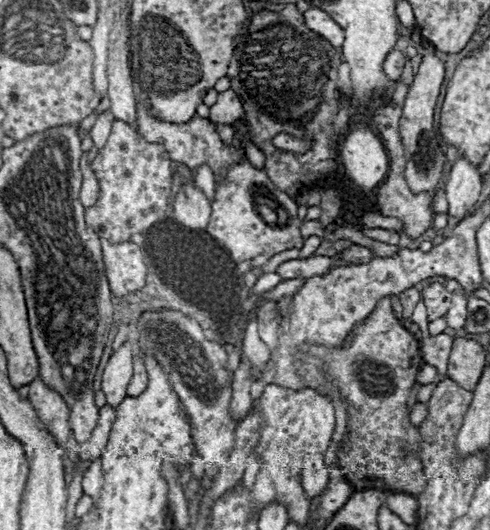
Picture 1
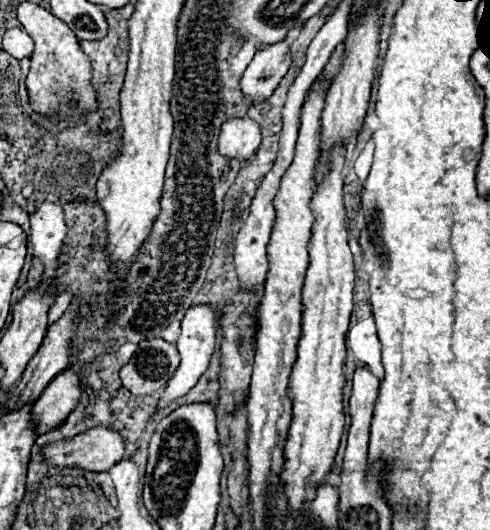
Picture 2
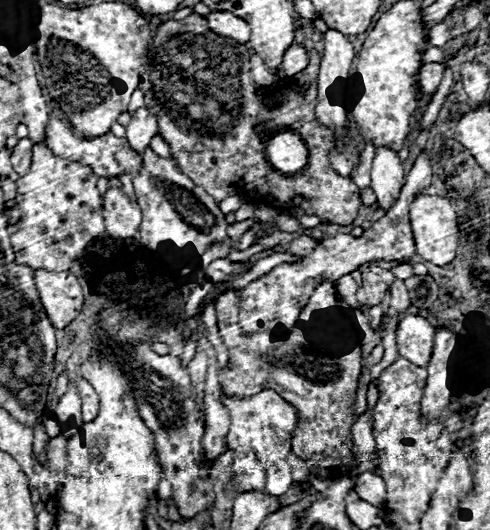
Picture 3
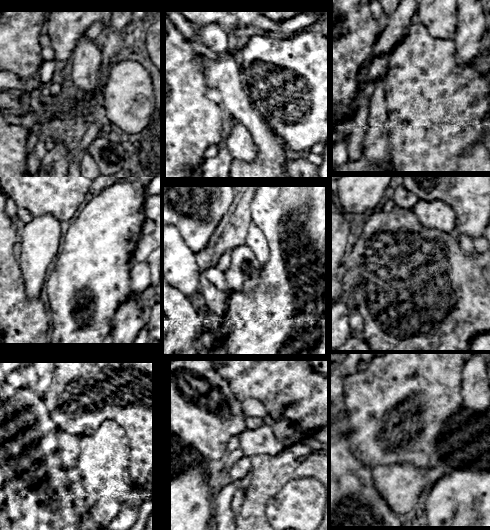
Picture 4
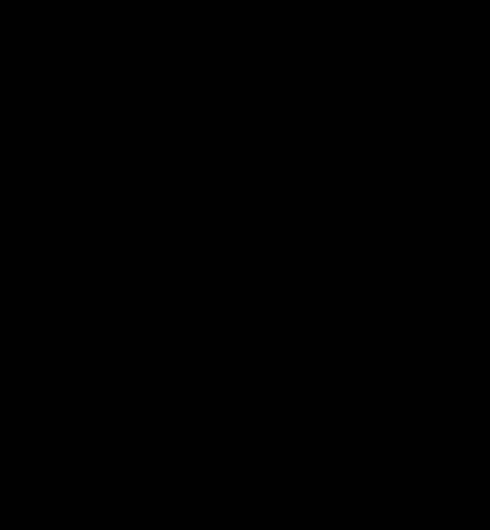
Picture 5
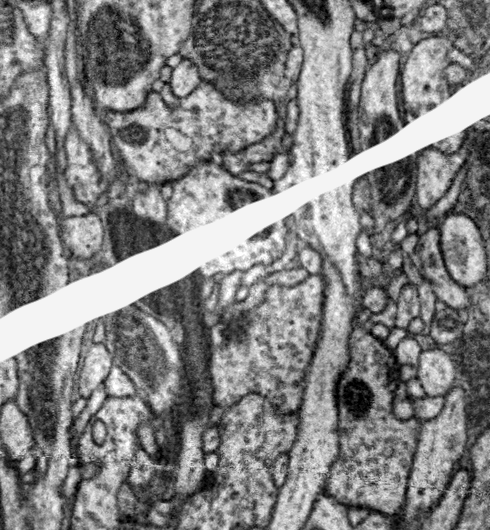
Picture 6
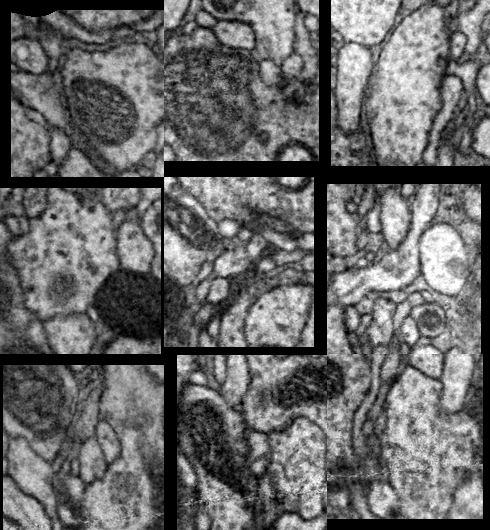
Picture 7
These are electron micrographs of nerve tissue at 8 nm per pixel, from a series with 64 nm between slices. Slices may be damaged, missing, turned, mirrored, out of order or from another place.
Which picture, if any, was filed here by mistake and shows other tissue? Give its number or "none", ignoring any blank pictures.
2

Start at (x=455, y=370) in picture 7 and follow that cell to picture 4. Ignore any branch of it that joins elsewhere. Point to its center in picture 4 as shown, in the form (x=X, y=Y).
(x=471, y=32)

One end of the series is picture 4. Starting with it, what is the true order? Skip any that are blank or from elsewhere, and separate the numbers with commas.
4, 7, 3, 1, 6

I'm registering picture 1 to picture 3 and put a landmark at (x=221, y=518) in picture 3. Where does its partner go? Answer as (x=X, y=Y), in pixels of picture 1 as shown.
(x=249, y=512)

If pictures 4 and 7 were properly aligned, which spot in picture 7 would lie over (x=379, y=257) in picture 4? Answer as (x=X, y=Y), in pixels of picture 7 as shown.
(x=183, y=81)

